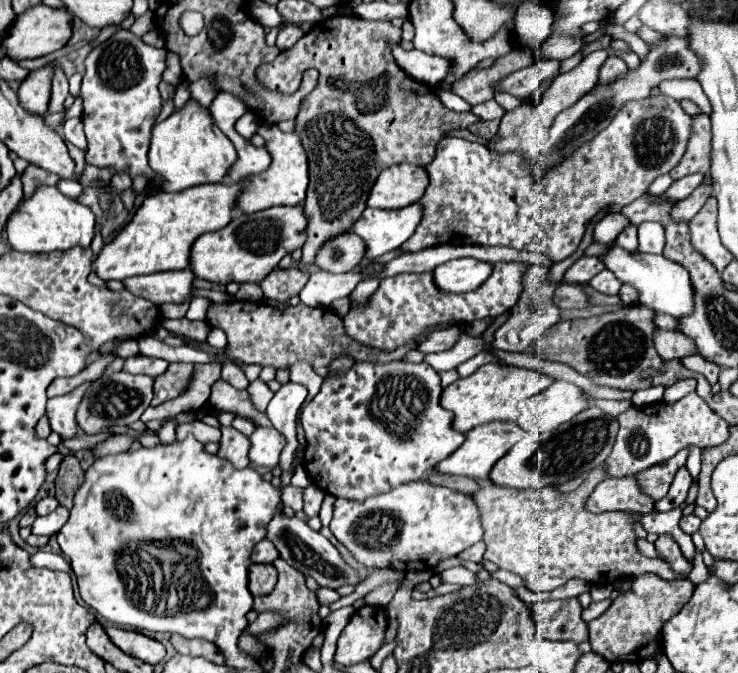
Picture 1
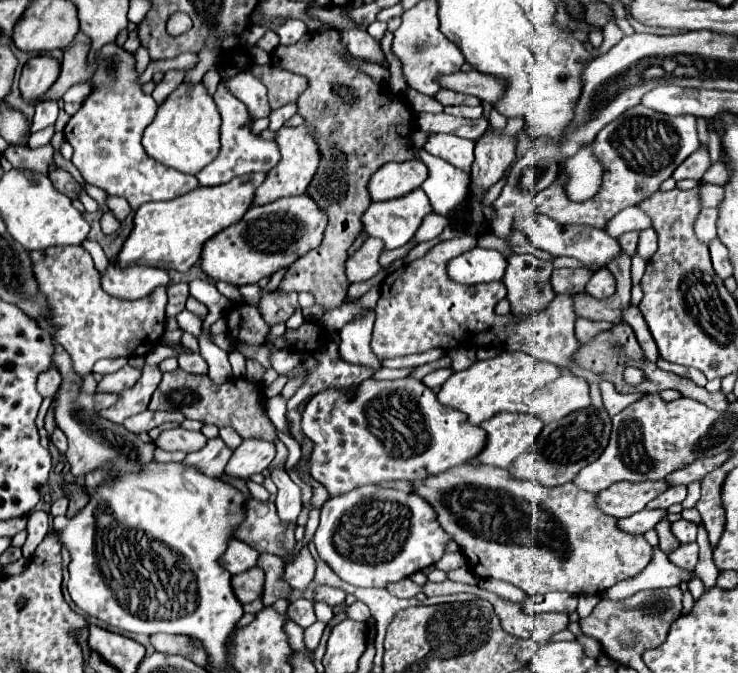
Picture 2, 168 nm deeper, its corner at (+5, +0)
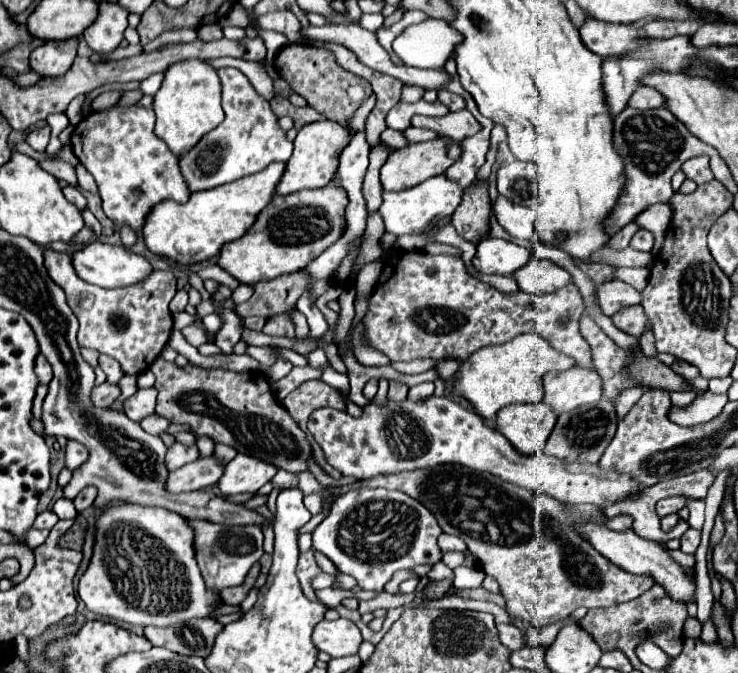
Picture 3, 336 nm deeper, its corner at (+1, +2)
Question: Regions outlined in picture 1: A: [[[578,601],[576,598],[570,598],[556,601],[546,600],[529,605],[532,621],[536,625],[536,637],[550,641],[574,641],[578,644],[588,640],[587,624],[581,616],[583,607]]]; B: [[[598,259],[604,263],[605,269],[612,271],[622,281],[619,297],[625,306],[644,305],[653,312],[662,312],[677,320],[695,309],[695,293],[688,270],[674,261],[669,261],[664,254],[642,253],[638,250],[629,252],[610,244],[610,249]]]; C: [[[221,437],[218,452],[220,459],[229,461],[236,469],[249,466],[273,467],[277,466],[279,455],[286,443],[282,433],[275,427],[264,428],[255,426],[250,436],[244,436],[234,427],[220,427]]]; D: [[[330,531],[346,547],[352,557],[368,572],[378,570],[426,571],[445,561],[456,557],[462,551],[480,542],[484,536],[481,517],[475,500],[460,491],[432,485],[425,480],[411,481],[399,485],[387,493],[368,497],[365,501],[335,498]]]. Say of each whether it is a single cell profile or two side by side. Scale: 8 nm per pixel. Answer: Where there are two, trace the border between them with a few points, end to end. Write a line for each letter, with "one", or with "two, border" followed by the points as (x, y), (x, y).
A: one
B: two, border (622, 284), (627, 282), (637, 290), (639, 303)
C: two, border (248, 436), (249, 448), (247, 450), (247, 458), (250, 465)
D: one

